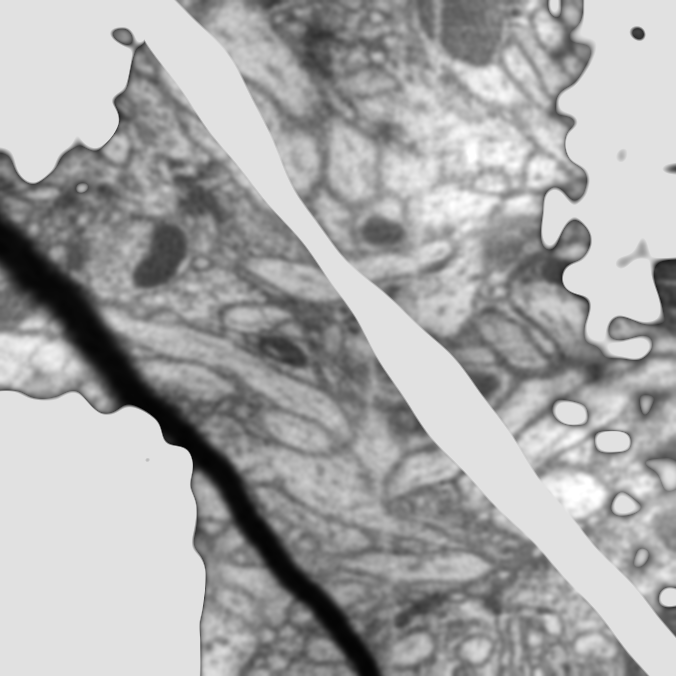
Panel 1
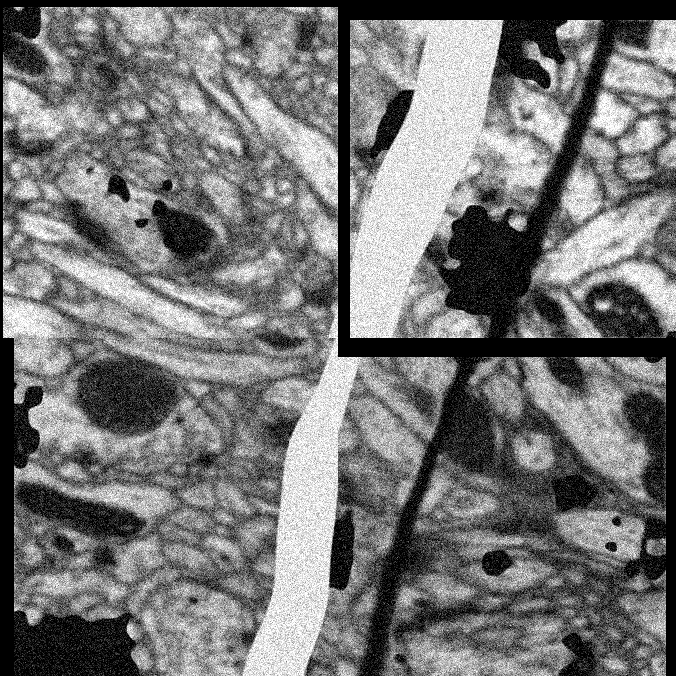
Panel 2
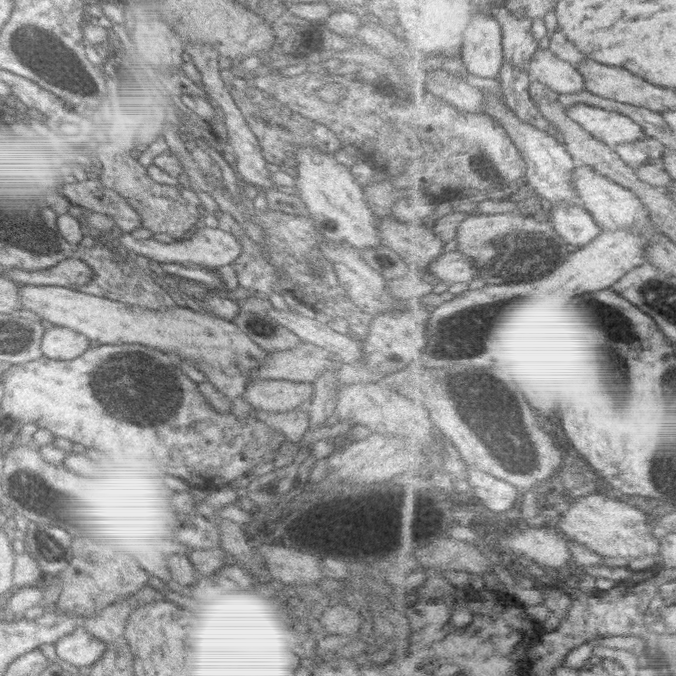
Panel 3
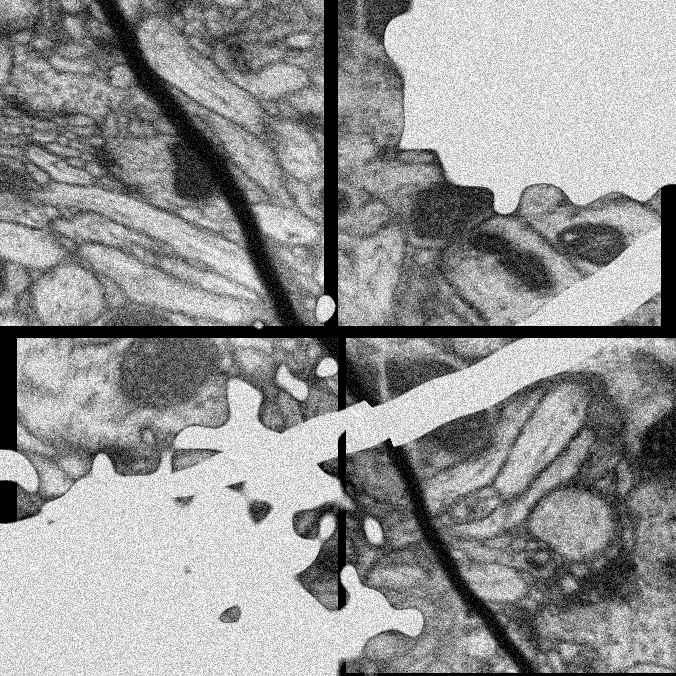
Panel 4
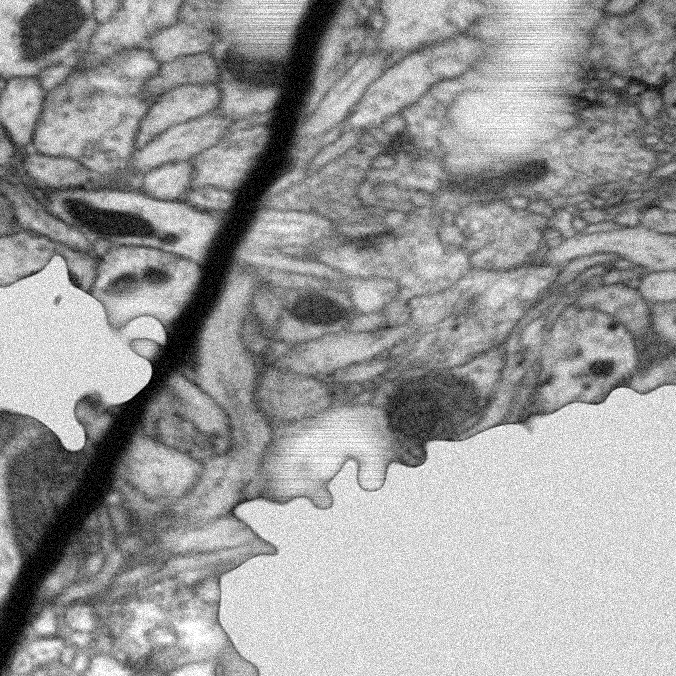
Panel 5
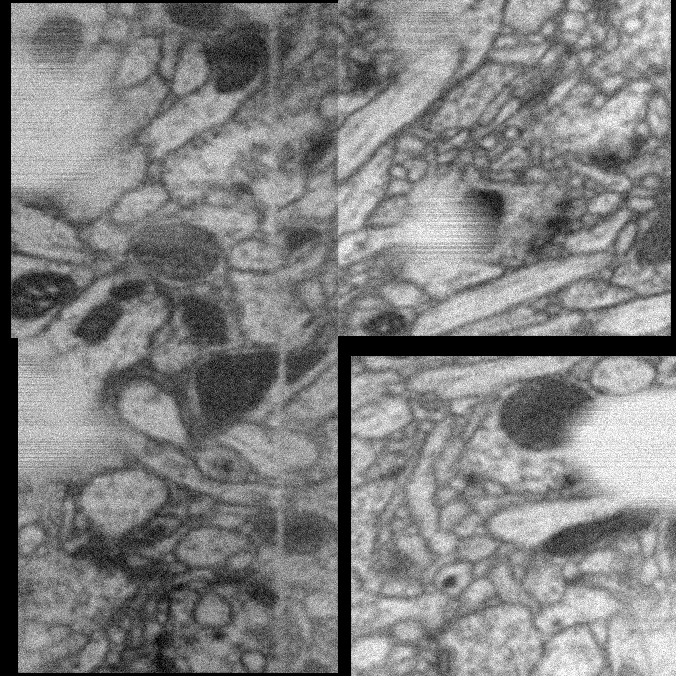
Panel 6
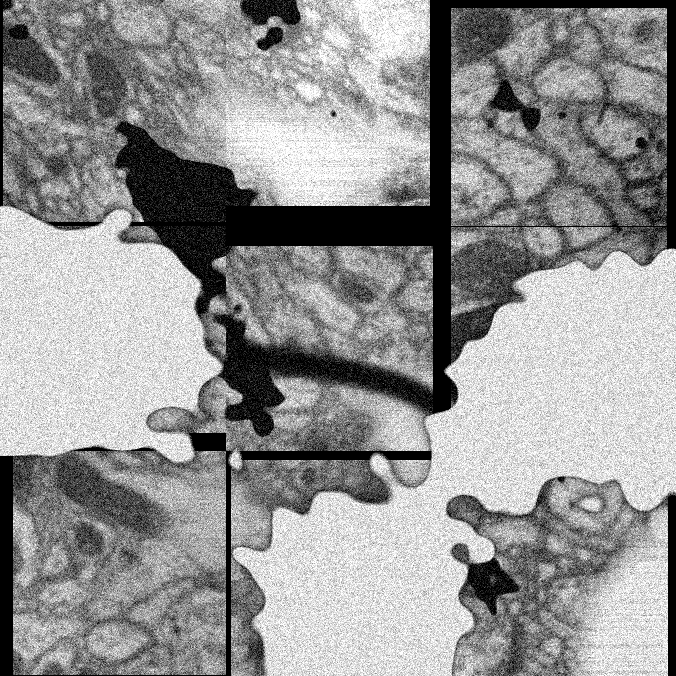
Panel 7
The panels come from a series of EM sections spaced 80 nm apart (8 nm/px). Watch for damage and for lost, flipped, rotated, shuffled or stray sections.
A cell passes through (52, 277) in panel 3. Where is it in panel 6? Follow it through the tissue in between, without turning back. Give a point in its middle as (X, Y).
(588, 296)

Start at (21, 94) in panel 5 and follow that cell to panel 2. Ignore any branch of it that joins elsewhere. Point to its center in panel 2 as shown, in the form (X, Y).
(647, 136)

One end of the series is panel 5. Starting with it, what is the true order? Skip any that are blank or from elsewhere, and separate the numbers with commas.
5, 1, 4, 6, 2, 7, 3

